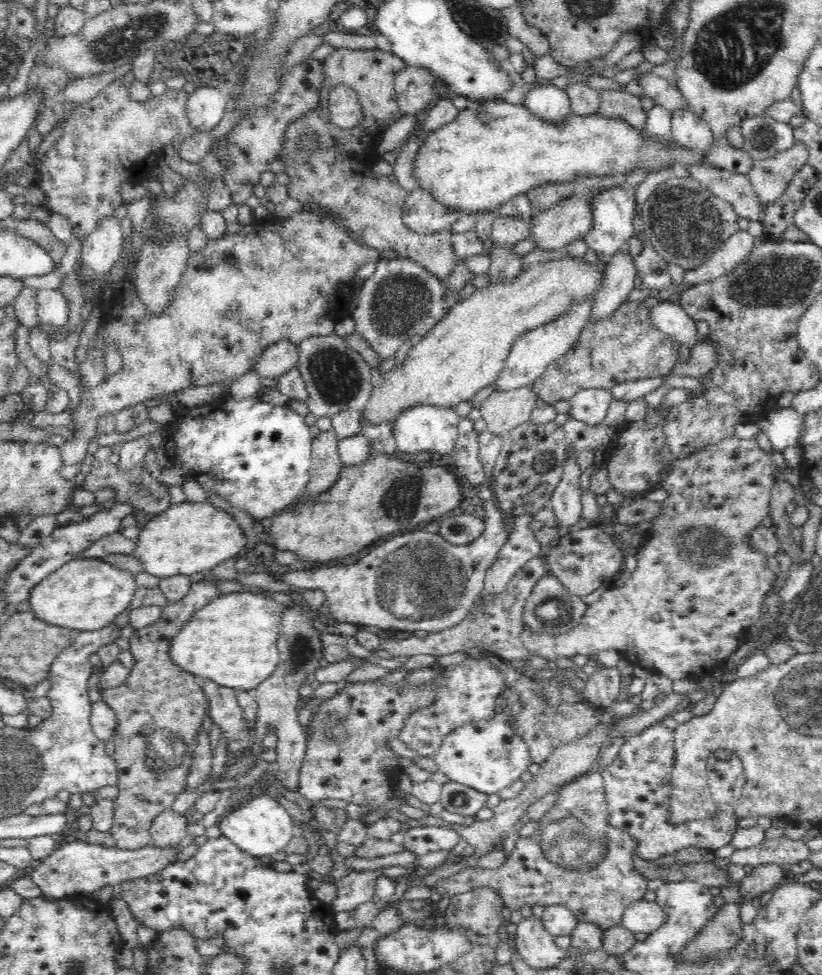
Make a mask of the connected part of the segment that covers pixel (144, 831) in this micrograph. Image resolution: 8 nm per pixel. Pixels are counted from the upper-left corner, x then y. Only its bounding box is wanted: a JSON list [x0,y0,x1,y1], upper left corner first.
[101,575,224,850]

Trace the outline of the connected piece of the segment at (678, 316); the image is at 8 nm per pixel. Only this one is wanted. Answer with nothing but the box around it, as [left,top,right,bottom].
[653,302,704,348]

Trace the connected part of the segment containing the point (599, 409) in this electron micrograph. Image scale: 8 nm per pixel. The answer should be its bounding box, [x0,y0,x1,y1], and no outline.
[568,389,613,424]

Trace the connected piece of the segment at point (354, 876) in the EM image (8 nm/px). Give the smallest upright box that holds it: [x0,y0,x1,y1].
[320,870,382,912]

